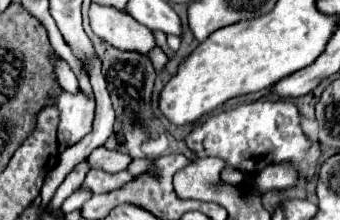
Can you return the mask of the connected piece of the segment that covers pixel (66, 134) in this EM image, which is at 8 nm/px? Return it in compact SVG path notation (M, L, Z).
M59 88L55 94L49 96L53 106L59 108L59 148L67 148L79 142L85 134L93 128L95 118L95 100L89 98L81 88L79 92L67 92Z

